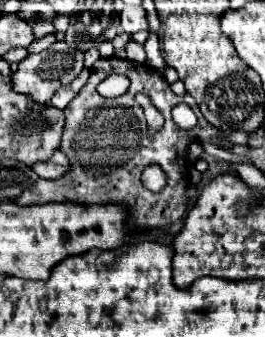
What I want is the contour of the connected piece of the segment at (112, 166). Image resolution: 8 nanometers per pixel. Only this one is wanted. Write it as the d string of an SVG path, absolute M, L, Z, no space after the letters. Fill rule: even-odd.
M109 57L99 59L91 67L91 77L87 85L81 89L81 93L63 109L65 113L65 129L61 135L59 149L69 159L69 173L59 179L39 179L35 181L21 197L17 197L19 205L35 205L35 203L51 203L51 201L79 201L79 203L105 203L105 201L117 201L131 209L131 223L141 225L141 229L159 229L167 225L175 225L183 219L187 213L187 147L193 141L231 141L231 143L247 143L249 135L235 135L235 133L221 133L213 125L205 121L199 107L195 105L191 95L179 97L179 103L187 103L195 115L197 115L197 127L193 129L181 129L173 123L167 123L159 133L153 137L147 133L145 117L141 105L135 101L135 93L141 91L141 87L169 87L169 83L163 79L161 73L149 69L147 65ZM111 73L123 73L131 79L131 89L115 99L105 99L97 93L97 85L107 79ZM167 149L173 149L173 153L167 153ZM147 165L159 165L163 167L167 175L167 185L161 193L145 191L141 183L141 171ZM77 189L89 189L99 195L77 195ZM93 199L93 201L91 201Z

